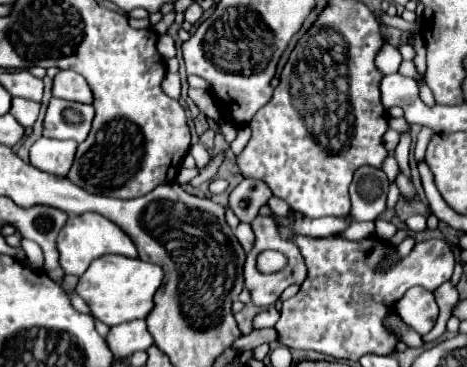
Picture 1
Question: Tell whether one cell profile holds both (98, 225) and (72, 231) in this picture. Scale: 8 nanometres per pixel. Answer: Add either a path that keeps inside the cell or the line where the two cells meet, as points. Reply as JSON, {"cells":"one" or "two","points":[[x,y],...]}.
{"cells":"one","points":[[85,229]]}

